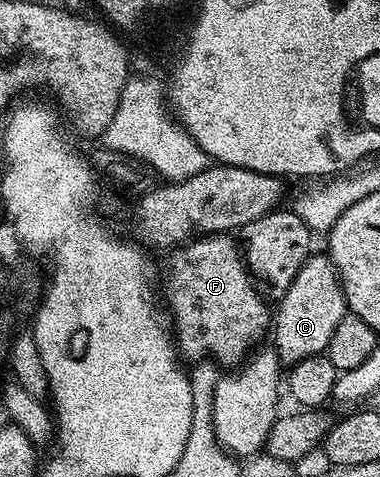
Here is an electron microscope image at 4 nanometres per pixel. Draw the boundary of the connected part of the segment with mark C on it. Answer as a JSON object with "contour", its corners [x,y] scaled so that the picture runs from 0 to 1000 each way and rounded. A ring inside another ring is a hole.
{"contour":[[[818,530],[739,625],[742,635],[732,650],[726,642],[716,667],[716,732],[729,742],[734,761],[771,763],[824,742],[850,740],[863,713],[874,713],[874,696],[884,696],[884,679],[895,679],[916,654],[889,570],[868,551],[866,539],[855,530]]]}

